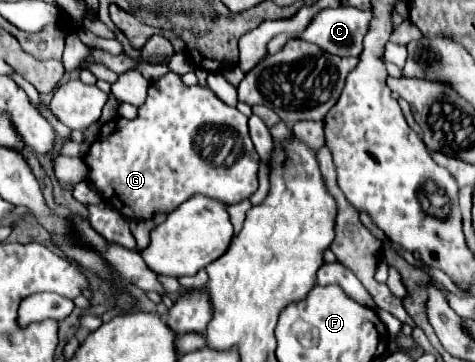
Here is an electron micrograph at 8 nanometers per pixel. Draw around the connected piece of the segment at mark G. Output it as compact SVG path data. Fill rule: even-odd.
M168 73L156 81L150 83L150 89L148 89L148 99L146 103L140 107L138 111L138 117L136 119L124 119L124 117L118 117L114 121L108 121L102 125L102 131L100 131L100 137L92 143L88 155L84 157L88 169L90 169L90 181L92 185L98 189L98 193L102 195L104 201L108 201L108 205L114 205L124 217L128 219L152 219L156 213L160 211L172 211L176 209L180 203L184 203L186 199L194 197L196 193L204 193L206 197L210 199L216 199L224 205L234 205L234 203L240 203L248 197L252 197L252 193L258 189L258 165L260 165L260 157L250 141L250 135L248 135L248 117L244 117L236 107L228 107L224 105L210 89L200 89L200 87L186 87L180 83L180 75L176 73Z

